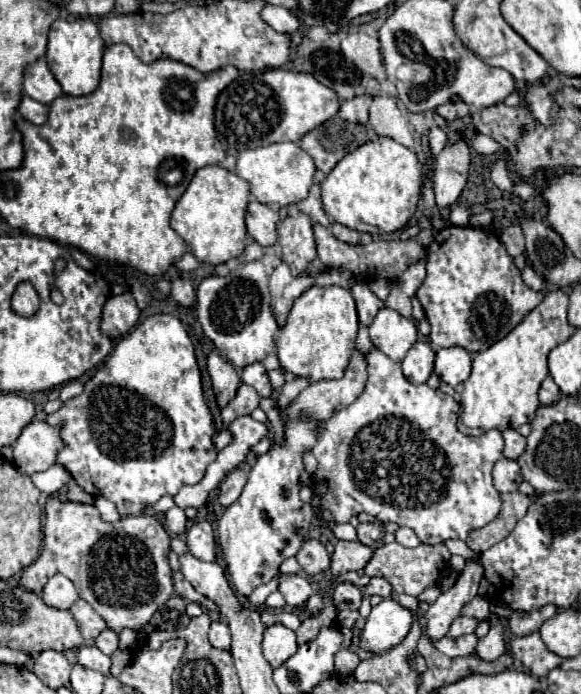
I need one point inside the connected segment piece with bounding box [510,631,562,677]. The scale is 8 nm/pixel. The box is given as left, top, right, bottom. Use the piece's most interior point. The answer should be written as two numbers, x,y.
531,650

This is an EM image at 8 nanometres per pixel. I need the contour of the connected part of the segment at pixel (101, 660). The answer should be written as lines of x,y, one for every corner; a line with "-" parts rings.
98,647
78,649
78,663
86,669
94,669
100,673
108,673
108,669
110,669
110,657
104,655

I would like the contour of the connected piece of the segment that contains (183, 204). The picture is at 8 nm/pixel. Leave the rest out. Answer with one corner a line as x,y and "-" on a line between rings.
206,165
196,171
186,193
180,197
172,211
172,229
190,245
198,261
208,265
220,265
238,257
246,247
246,205
248,205
248,181
236,173
220,167

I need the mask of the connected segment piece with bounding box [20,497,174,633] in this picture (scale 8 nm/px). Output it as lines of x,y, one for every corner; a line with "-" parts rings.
50,497
46,503
44,549
40,557
22,571
20,585
40,595
46,581
54,573
62,573
76,585
80,597
98,609
112,631
120,633
124,627
140,629
150,621
154,609
162,607
174,593
168,553
170,535
154,517
124,517
122,533
120,521
102,521
94,505
62,503

